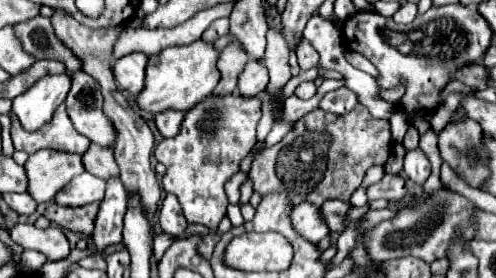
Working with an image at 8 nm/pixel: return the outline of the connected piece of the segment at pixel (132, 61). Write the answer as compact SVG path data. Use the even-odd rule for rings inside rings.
M132 52L132 54L126 54L120 60L116 60L112 66L112 72L114 72L118 84L132 96L138 96L144 90L146 60L148 60L148 56L144 52Z

